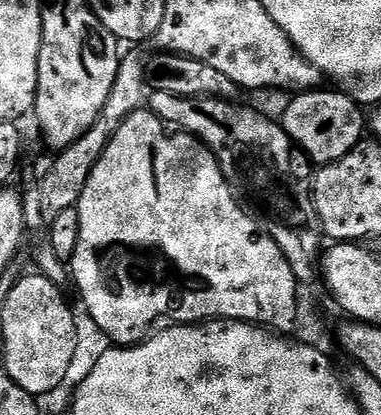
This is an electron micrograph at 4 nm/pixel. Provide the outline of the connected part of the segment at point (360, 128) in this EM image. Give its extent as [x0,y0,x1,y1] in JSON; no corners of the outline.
[281,89,365,164]

